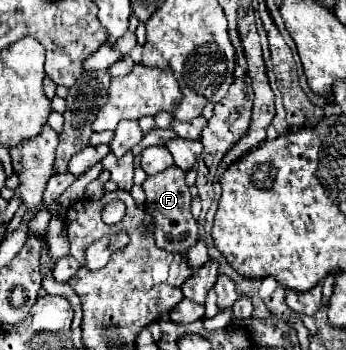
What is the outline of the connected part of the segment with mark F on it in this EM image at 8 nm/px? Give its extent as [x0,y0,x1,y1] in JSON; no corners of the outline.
[143,167,199,251]

